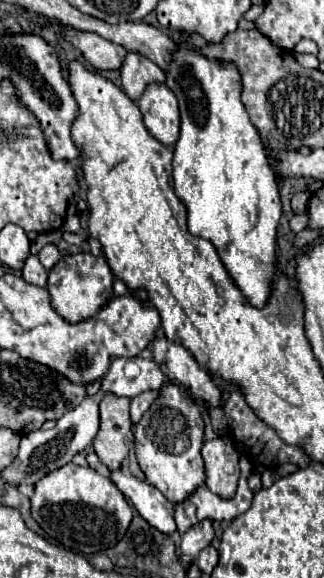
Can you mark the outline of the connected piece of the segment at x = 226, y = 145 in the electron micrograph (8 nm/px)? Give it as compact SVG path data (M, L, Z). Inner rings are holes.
M183 34L179 38L177 50L171 52L171 62L165 76L165 84L177 96L181 112L181 134L173 152L173 188L187 206L189 232L215 244L233 282L253 306L261 308L267 302L273 278L279 274L275 260L275 238L281 218L281 200L277 178L269 166L259 132L251 124L249 114L241 102L241 74L233 62L211 60L203 56L199 48L189 42L189 36Z

